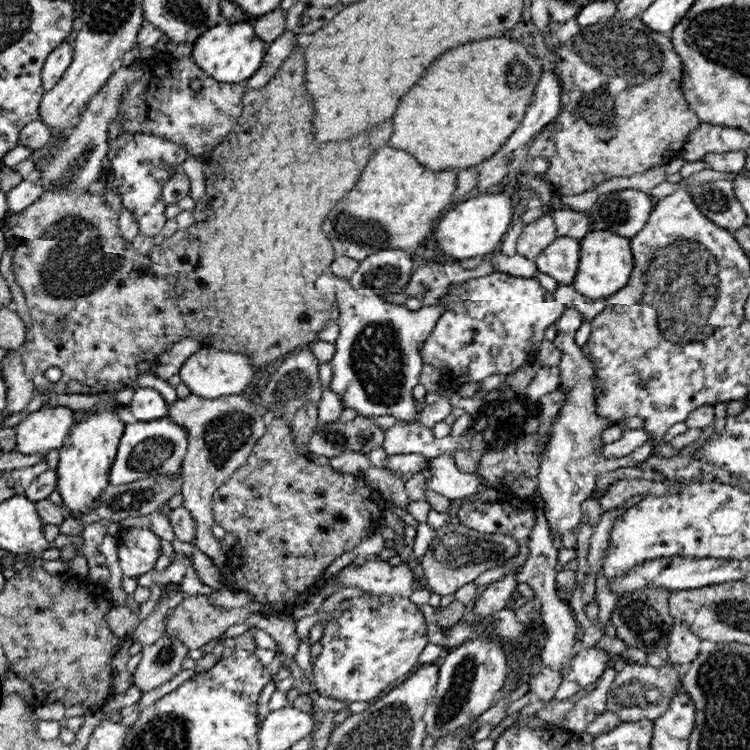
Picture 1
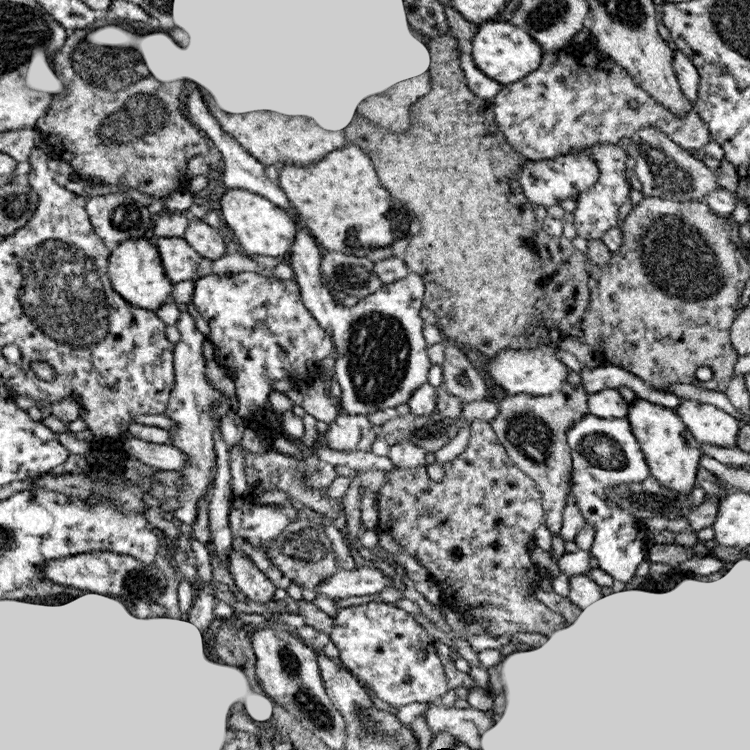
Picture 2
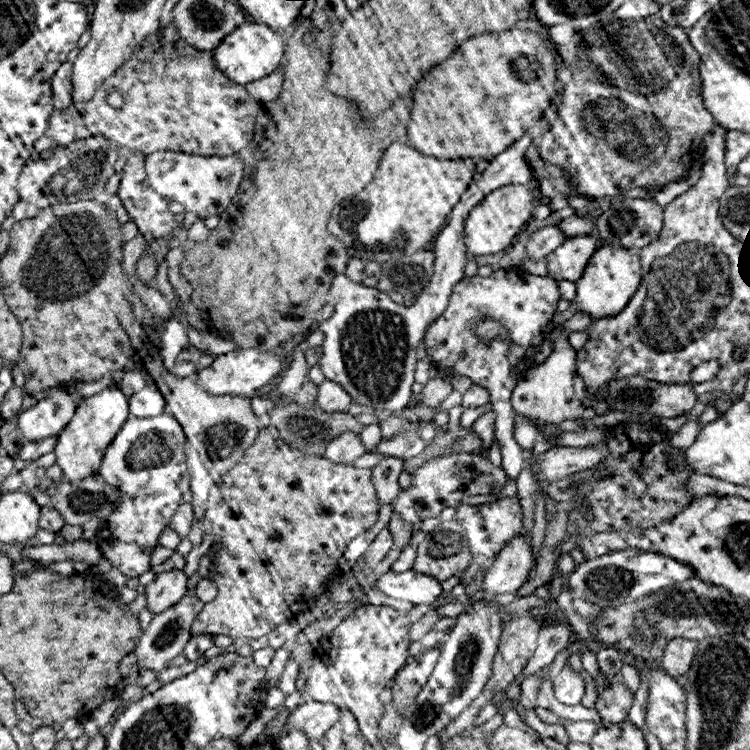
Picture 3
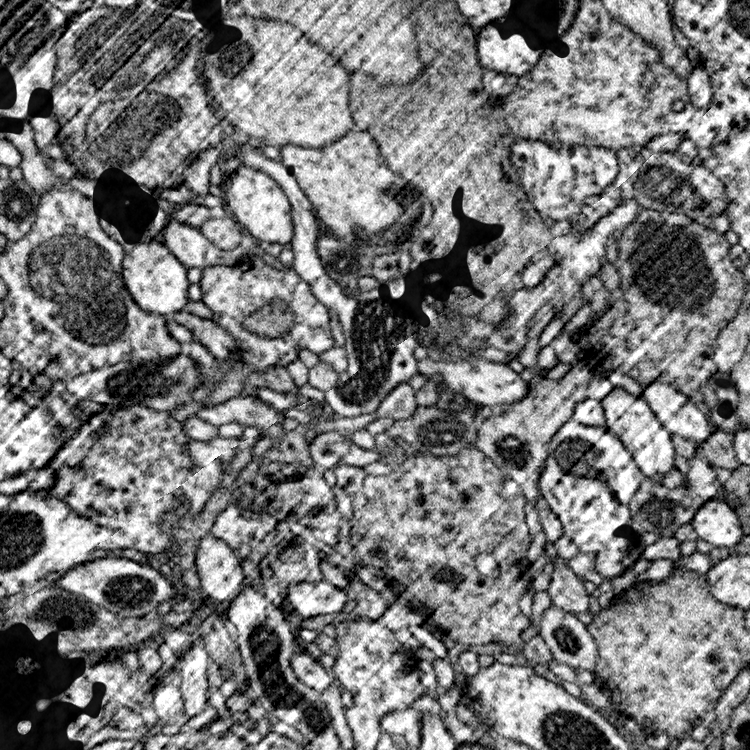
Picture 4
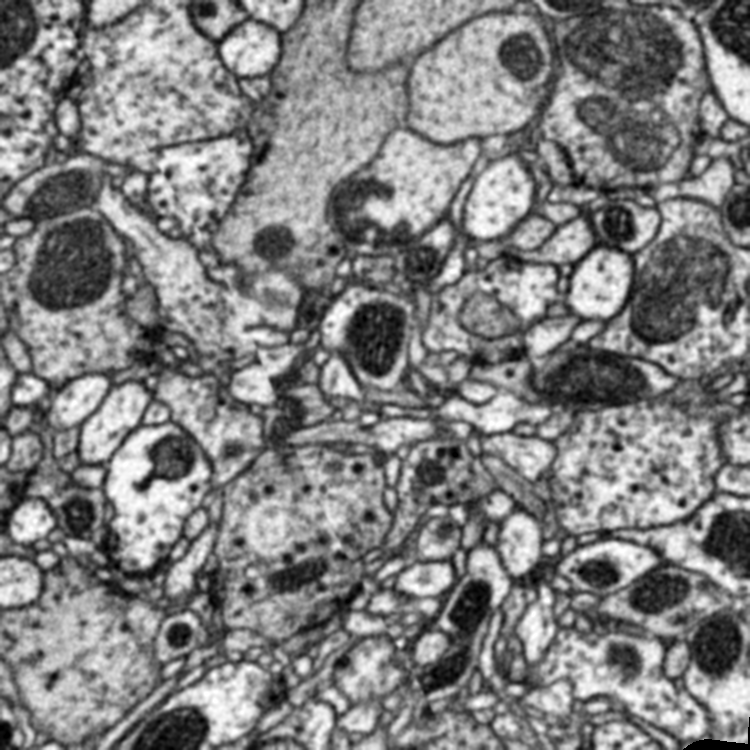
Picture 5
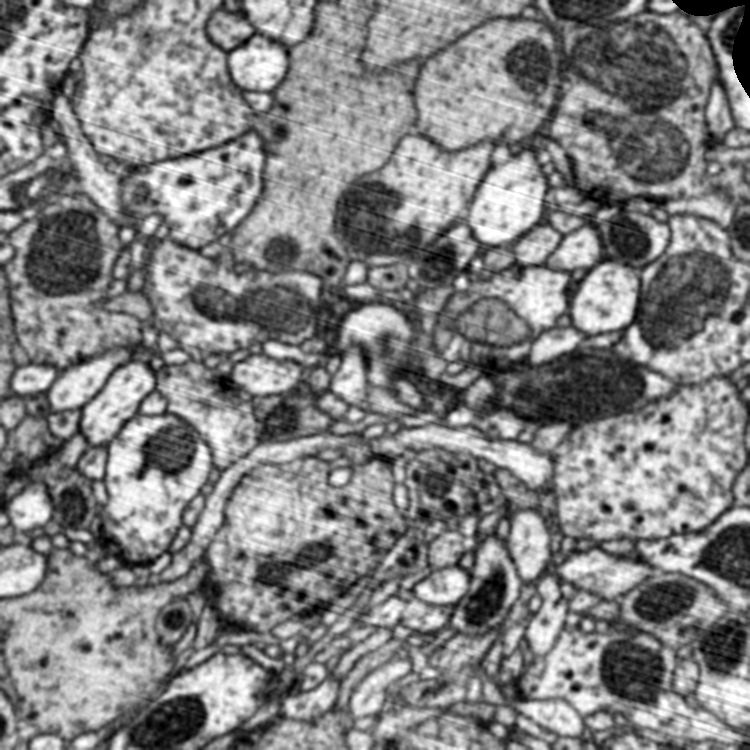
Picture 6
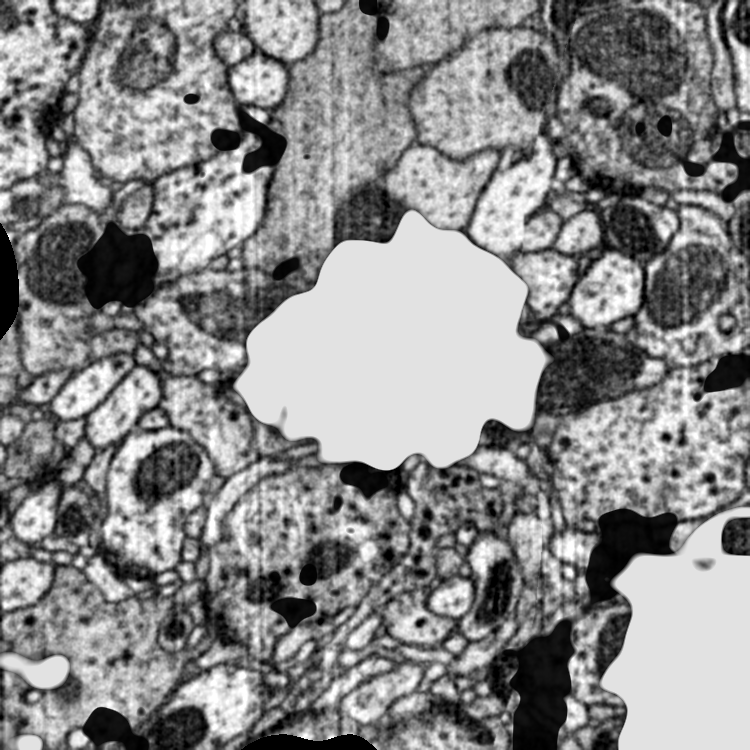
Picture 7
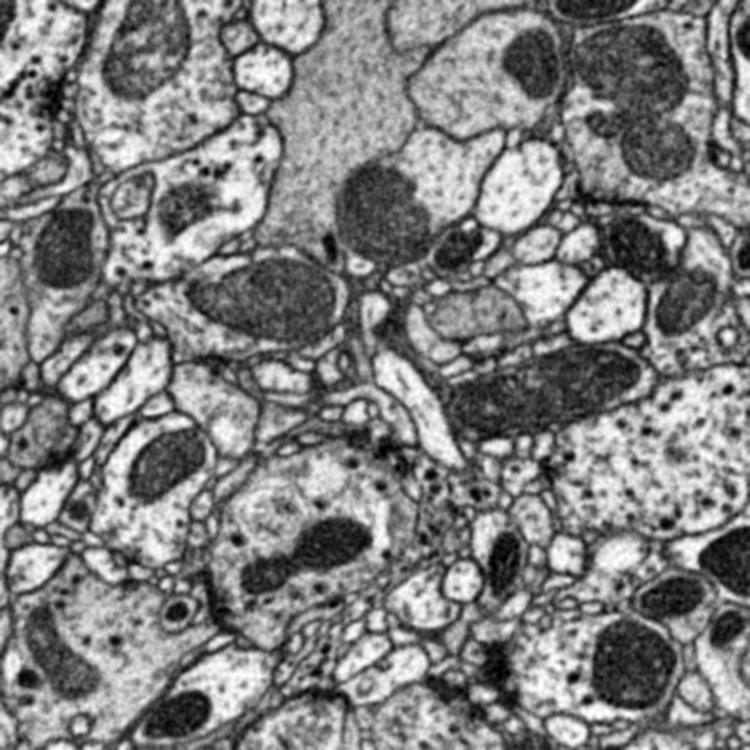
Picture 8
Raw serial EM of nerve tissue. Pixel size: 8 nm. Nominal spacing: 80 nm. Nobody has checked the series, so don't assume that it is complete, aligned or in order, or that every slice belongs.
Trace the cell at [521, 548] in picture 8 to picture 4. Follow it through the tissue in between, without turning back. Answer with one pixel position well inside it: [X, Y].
[264, 640]

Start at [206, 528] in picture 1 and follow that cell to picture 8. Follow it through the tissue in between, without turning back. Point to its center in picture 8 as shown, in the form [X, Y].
[226, 412]

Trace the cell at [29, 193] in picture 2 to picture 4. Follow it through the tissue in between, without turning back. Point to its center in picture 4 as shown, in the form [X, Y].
[16, 206]

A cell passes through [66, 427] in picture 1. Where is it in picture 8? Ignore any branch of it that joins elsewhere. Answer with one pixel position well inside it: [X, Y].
[98, 369]

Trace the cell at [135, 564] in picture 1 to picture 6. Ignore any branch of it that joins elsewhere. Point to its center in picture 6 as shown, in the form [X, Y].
[157, 465]

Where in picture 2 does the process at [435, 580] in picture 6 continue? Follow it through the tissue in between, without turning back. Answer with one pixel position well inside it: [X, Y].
[368, 581]

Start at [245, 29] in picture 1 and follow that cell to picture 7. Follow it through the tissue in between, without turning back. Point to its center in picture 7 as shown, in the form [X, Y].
[262, 82]

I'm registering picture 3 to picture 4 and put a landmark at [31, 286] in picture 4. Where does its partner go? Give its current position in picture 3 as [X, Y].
[730, 295]

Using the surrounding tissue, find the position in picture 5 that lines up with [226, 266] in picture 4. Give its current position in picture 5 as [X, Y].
[529, 265]

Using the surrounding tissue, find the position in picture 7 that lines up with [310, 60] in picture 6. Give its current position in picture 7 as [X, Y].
[309, 74]

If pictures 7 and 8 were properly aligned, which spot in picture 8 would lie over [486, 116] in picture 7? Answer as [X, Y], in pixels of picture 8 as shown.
[487, 102]

